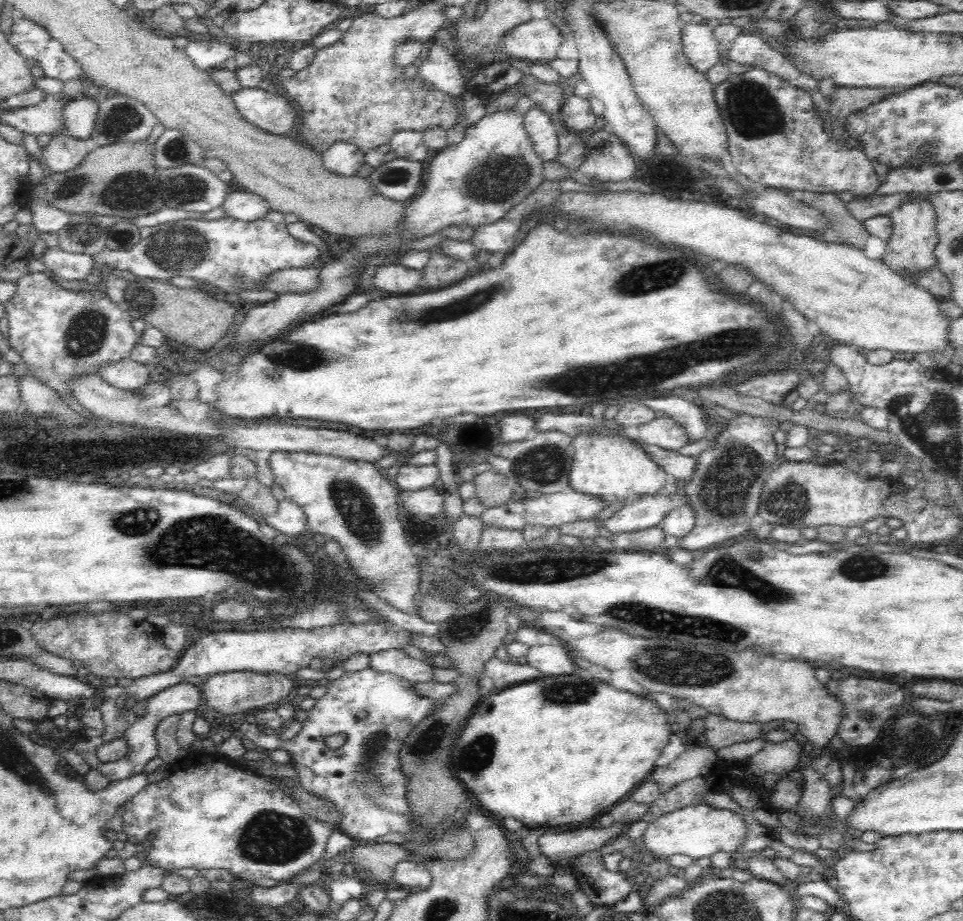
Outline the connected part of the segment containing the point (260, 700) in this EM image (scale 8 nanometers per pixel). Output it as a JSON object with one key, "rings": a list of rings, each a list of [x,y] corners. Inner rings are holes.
{"rings":[[[229,672],[208,677],[199,686],[208,708],[214,712],[218,712],[218,714],[248,713],[273,707],[273,705],[285,701],[295,687],[291,678],[282,674]]]}

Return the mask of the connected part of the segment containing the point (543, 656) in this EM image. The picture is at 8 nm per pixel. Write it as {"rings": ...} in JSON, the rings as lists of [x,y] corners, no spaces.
{"rings":[[[556,642],[542,646],[533,646],[521,659],[522,662],[536,668],[543,677],[572,675],[574,663],[564,646],[554,646]]]}

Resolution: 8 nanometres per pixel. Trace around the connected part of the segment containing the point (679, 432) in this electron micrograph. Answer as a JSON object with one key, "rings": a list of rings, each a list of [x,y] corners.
{"rings":[[[656,418],[650,424],[638,428],[635,434],[641,443],[665,451],[676,451],[687,441],[685,429],[672,418]]]}

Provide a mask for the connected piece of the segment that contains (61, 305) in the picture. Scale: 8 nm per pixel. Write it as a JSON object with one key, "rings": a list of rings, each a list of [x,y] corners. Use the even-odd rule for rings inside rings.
{"rings":[[[97,271],[94,279],[94,287],[88,290],[72,291],[66,289],[55,282],[52,278],[46,275],[46,272],[35,272],[28,273],[26,276],[21,276],[16,280],[14,294],[4,302],[4,310],[8,314],[9,322],[9,345],[22,356],[24,359],[24,364],[28,371],[31,372],[38,380],[41,380],[44,384],[50,386],[54,391],[58,391],[58,395],[71,396],[69,386],[66,385],[68,380],[72,380],[74,376],[80,376],[80,374],[90,374],[94,373],[98,364],[106,364],[106,362],[112,362],[112,360],[122,360],[122,358],[128,358],[130,356],[130,351],[140,342],[140,334],[138,334],[134,327],[132,327],[133,317],[126,311],[125,307],[110,300],[108,296],[105,295],[105,286],[107,283],[107,273],[106,271]]]}

